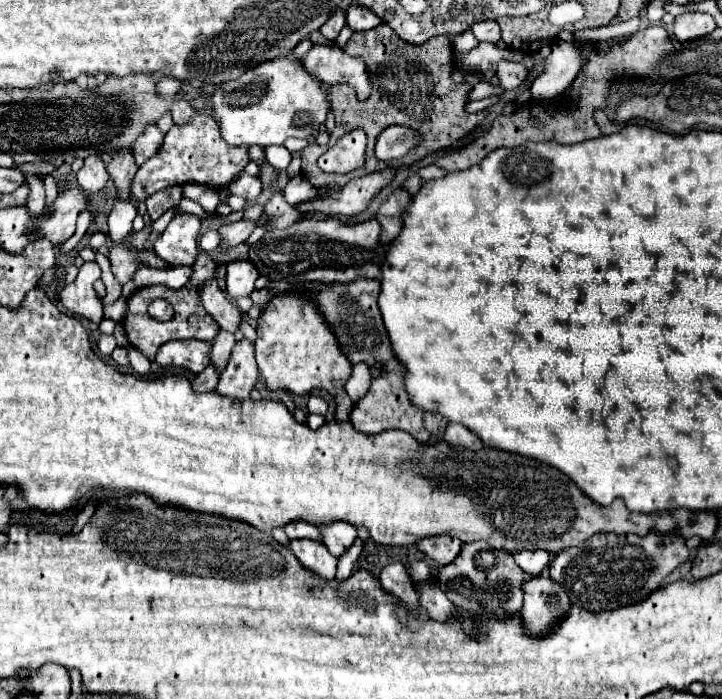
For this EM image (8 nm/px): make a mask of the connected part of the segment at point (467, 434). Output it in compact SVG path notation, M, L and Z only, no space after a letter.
M449 423L447 429L445 429L445 439L447 443L451 445L463 445L471 451L479 451L483 447L483 443L479 441L479 437L471 431L467 431L465 425L459 425L459 423Z

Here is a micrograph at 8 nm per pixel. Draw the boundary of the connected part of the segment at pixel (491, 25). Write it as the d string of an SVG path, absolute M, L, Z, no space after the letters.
M479 21L471 27L471 31L477 39L495 39L495 43L501 39L501 29L497 21Z

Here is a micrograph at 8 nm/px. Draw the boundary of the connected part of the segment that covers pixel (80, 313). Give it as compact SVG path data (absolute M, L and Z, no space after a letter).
M95 261L83 263L77 279L71 285L65 285L61 291L63 307L77 317L85 317L93 323L99 323L103 319L103 307L99 295L93 289L95 279L99 277L101 277L101 269Z

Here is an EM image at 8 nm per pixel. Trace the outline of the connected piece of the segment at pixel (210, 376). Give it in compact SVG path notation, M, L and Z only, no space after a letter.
M209 365L203 373L199 373L195 379L193 379L193 391L195 393L203 393L203 391L213 391L217 387L217 381L219 381L219 375L215 373L215 369Z

